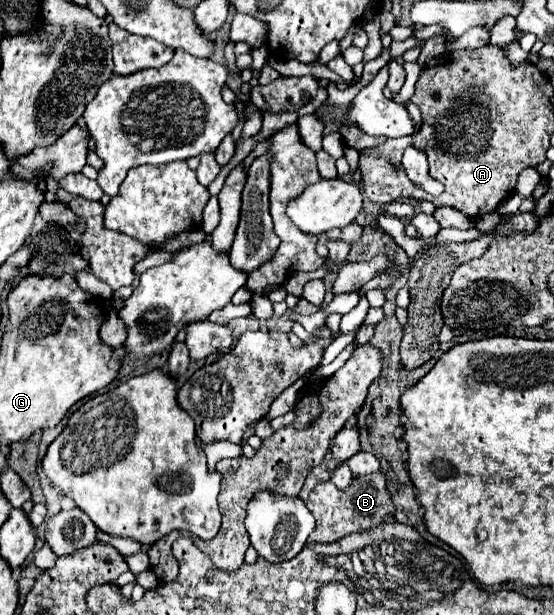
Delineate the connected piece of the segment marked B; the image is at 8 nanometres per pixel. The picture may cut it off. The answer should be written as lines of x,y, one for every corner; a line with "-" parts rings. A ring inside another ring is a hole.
384,471
354,477
346,491
340,491
332,481
322,481
310,493
306,507
316,517
316,529
308,537
308,543
332,543
346,535
372,529
376,525
382,525
386,521
386,517
392,517
396,511
396,507
390,499
390,493
386,489

